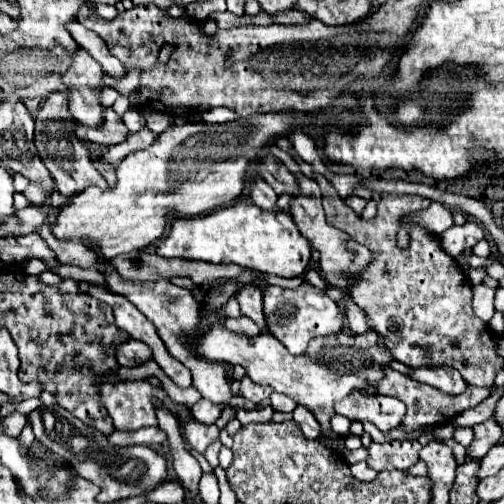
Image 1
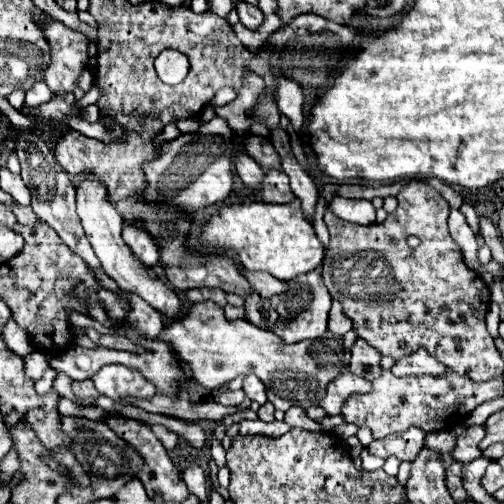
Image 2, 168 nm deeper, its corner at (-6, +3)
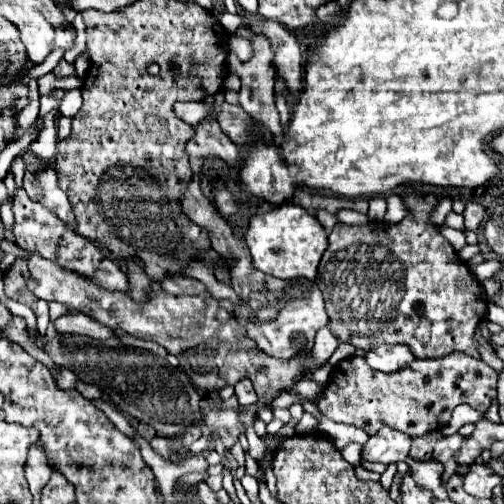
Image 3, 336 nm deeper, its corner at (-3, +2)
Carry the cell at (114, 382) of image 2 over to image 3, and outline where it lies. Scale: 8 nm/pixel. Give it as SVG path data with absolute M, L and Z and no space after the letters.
M61 369L61 377L59 377L59 381L57 381L59 387L63 387L63 389L75 389L77 383L79 383L79 377L77 377L73 371Z

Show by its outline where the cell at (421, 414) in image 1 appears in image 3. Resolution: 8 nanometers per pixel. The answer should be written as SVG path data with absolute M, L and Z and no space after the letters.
M451 353L441 359L415 359L409 367L405 367L393 375L369 369L369 365L365 365L363 357L349 357L333 367L325 395L317 405L325 417L329 417L337 423L347 423L347 425L359 427L359 429L367 431L369 435L377 433L381 427L387 425L387 427L407 433L409 437L419 437L419 435L439 431L441 427L449 425L451 411L461 403L467 403L479 411L487 411L497 397L497 381L499 381L499 373L495 369L491 369L483 361L473 359L465 353Z

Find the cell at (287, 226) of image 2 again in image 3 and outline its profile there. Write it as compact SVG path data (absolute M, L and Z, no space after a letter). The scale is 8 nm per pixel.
M283 203L269 213L249 217L245 243L251 251L255 269L277 279L315 279L319 259L327 249L327 235L315 215L309 215L301 205Z

